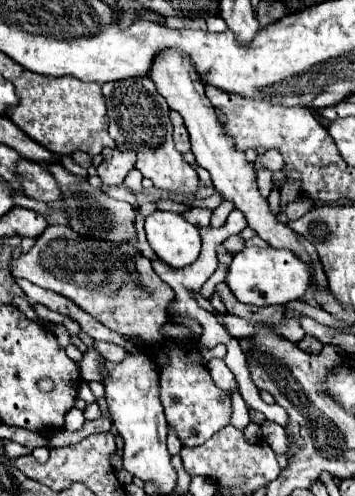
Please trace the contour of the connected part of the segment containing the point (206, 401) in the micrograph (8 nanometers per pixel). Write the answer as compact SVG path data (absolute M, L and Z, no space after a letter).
M168 343L166 355L170 359L170 365L160 371L160 399L164 405L168 427L176 431L182 445L198 447L208 441L218 429L230 423L232 393L218 389L204 365L190 365L186 347Z

